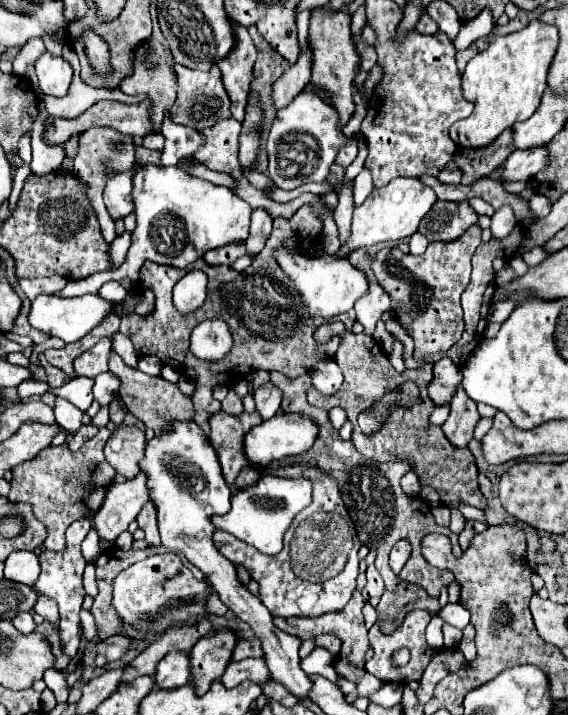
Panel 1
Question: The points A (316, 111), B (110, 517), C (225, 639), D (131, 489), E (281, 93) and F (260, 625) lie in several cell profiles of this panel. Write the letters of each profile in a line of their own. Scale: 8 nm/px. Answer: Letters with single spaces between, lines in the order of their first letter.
A
B D
C
E
F

